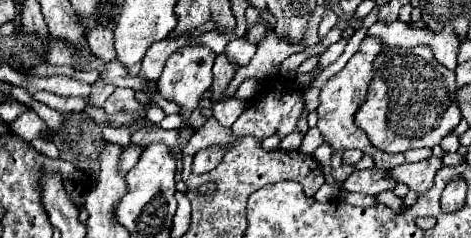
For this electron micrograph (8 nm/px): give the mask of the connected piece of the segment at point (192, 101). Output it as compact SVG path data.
M187 45L187 47L181 47L177 49L169 59L167 59L167 65L163 69L163 75L161 79L157 81L157 93L161 97L165 97L167 101L173 101L181 107L179 115L183 119L181 127L179 127L179 139L191 139L191 135L195 133L193 127L189 125L189 117L191 113L199 107L199 101L201 101L201 95L209 89L211 81L213 81L213 73L211 73L211 67L213 67L213 61L215 61L215 53L209 49L209 47L201 47L201 45Z

